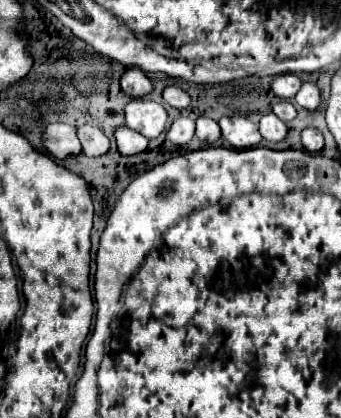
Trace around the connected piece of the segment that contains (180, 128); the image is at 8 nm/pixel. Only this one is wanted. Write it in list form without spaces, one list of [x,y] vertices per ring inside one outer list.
[[[188,117],[176,119],[170,129],[166,131],[166,139],[172,141],[174,145],[186,145],[194,137],[194,121]]]

